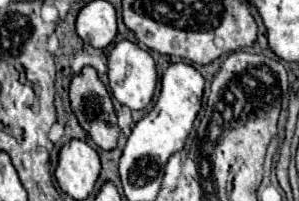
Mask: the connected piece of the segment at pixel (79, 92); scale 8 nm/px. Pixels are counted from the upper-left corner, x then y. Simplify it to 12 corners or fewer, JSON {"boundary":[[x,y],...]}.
{"boundary":[[93,68],[71,80],[71,110],[101,150],[119,138],[111,96]]}

